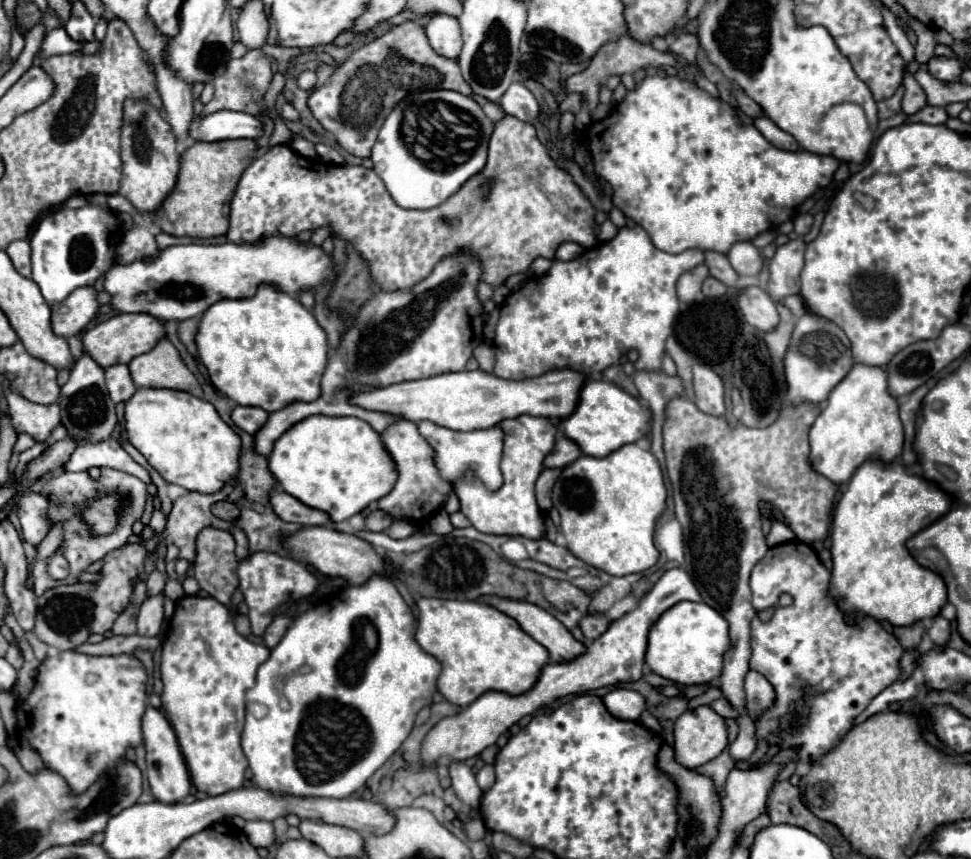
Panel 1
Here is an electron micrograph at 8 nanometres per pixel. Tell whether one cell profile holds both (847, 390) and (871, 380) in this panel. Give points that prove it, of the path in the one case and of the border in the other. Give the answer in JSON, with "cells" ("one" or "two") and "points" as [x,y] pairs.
{"cells":"one","points":[[859,386]]}

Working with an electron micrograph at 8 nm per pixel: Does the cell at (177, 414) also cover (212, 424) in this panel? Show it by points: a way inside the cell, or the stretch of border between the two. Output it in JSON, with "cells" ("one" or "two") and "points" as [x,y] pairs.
{"cells":"one","points":[[196,422]]}

